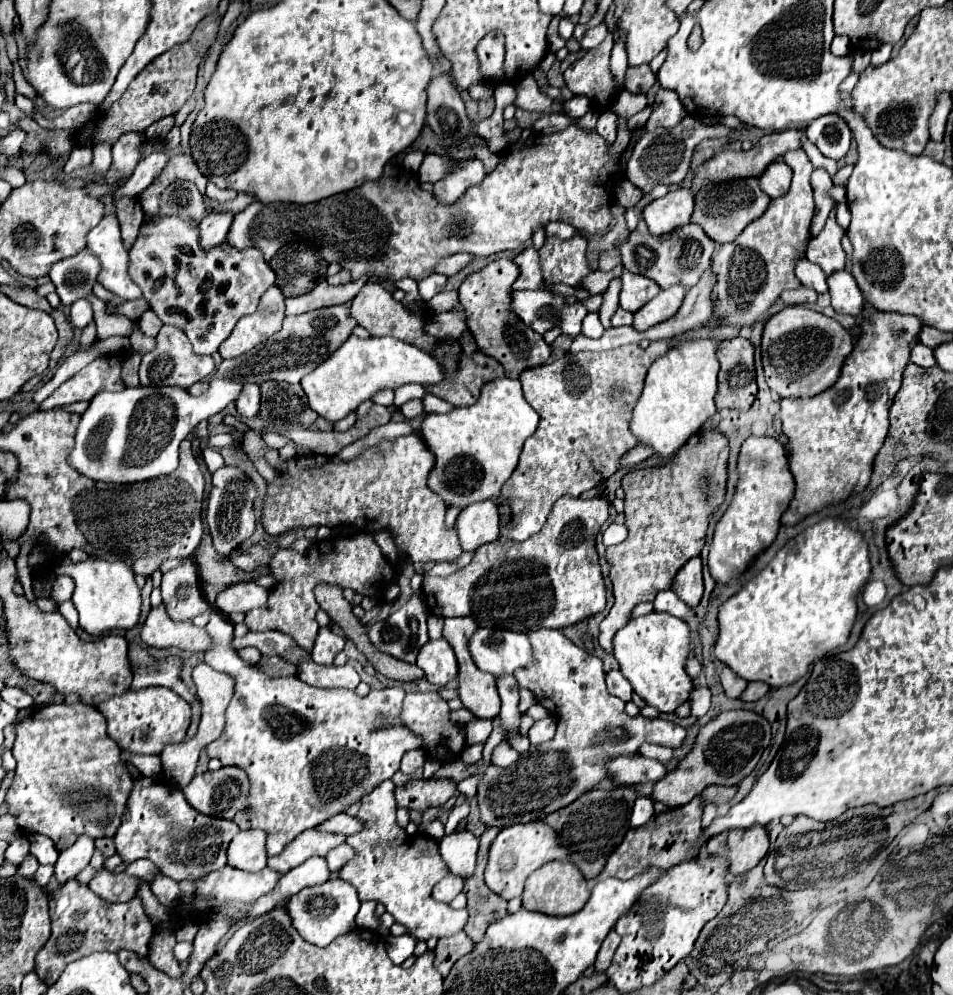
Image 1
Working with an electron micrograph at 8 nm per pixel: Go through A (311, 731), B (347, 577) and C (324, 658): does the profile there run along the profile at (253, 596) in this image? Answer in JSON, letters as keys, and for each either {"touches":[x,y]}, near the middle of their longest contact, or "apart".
{"A":{"touches":[220,611]},"B":{"touches":[260,606]},"C":"apart"}

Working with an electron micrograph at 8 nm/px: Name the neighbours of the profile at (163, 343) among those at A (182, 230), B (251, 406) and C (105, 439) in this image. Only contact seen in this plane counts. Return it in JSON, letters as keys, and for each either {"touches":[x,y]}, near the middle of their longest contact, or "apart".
{"A":{"touches":[187,338]},"B":"apart","C":{"touches":[164,385]}}

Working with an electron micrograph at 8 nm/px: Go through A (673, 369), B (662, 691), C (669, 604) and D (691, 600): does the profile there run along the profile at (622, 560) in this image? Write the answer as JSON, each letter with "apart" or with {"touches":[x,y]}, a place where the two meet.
{"A":{"touches":[682,444]},"B":{"touches":[617,631]},"C":{"touches":[659,591]},"D":{"touches":[681,569]}}

